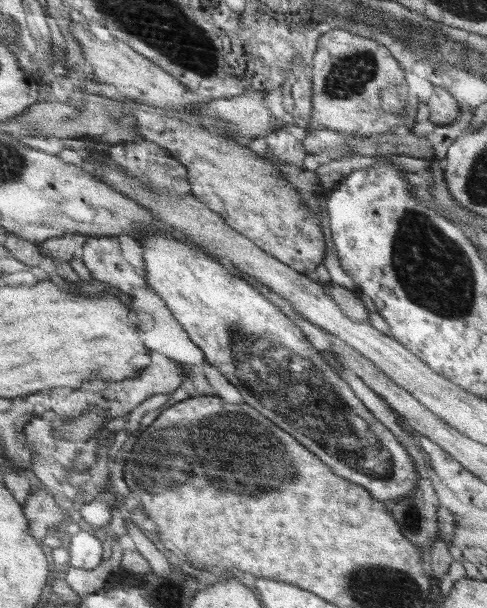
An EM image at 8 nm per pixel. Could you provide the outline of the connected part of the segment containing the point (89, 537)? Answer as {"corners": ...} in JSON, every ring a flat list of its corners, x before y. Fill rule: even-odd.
{"corners":[[82,529,76,535,67,537,66,542,70,551,68,564,70,567,89,571,95,569,102,562,103,541,94,537,92,531]]}

